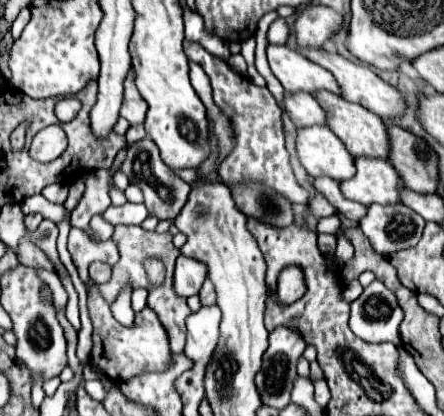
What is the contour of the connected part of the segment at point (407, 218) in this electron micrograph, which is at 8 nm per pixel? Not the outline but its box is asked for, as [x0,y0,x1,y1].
[359,203,425,255]

